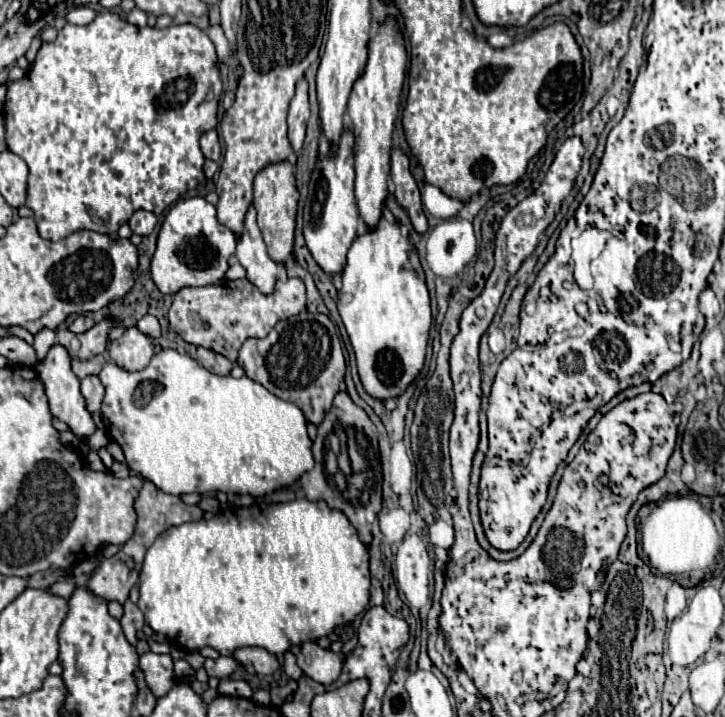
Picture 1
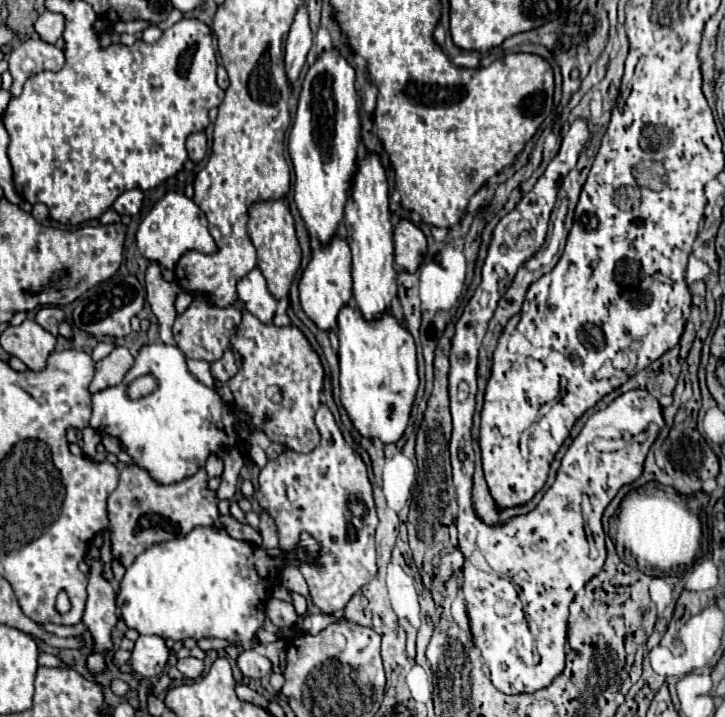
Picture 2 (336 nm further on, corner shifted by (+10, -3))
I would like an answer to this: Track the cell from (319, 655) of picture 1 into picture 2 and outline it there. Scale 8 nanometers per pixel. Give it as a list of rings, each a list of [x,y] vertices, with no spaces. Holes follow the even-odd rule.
[[[270,597],[266,601],[266,617],[276,625],[276,627],[292,627],[294,633],[300,631],[300,627],[296,625],[296,611],[294,605],[288,601],[280,601]]]

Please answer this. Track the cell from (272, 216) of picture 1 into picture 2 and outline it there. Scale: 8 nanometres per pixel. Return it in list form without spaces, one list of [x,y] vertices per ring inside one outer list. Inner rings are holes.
[[[266,201],[266,203],[252,205],[248,235],[258,251],[258,269],[266,277],[268,291],[272,293],[274,299],[288,297],[290,285],[302,261],[302,251],[294,233],[294,219],[290,215],[290,209],[284,205],[284,201]]]

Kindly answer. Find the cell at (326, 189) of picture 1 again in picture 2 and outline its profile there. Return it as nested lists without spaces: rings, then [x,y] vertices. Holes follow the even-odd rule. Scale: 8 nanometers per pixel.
[[[334,237],[330,245],[322,245],[312,253],[312,259],[300,281],[300,303],[304,313],[322,331],[336,331],[338,311],[352,299],[352,275],[350,275],[350,247],[342,237]]]

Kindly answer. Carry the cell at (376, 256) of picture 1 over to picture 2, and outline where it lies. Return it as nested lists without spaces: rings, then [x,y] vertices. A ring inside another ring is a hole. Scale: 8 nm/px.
[[[344,307],[338,315],[338,359],[340,359],[340,403],[346,409],[352,425],[362,437],[380,439],[384,445],[396,443],[408,425],[412,403],[418,391],[418,369],[416,369],[416,345],[406,325],[400,325],[390,313],[376,321],[366,321],[358,309]]]

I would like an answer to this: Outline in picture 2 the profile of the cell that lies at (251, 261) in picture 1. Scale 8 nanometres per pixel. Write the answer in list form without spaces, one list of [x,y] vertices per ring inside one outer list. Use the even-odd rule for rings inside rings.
[[[252,269],[238,281],[238,299],[260,323],[270,323],[276,315],[276,299],[266,289],[266,279],[260,269]]]

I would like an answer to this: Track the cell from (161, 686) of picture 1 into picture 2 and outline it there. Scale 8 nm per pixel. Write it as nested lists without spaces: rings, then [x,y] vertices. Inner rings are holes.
[[[140,635],[132,651],[132,669],[142,677],[156,677],[168,661],[168,647],[158,635]]]

